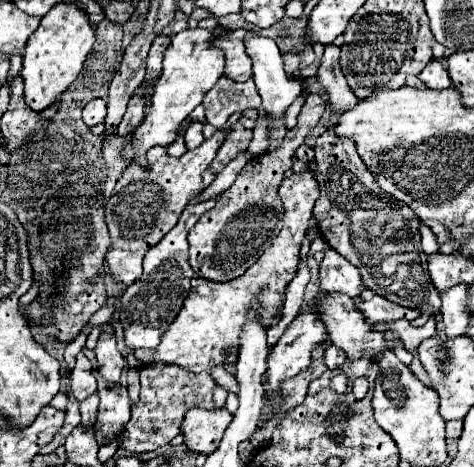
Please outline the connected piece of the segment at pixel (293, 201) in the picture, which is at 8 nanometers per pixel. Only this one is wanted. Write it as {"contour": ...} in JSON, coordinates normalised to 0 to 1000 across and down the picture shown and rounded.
{"contour":[[[656,364],[639,373],[618,373],[597,385],[589,403],[589,420],[601,441],[601,467],[597,467],[601,484],[593,501],[576,514],[568,535],[559,535],[555,548],[500,600],[458,608],[458,604],[441,604],[428,595],[407,595],[403,625],[390,638],[378,677],[357,698],[357,707],[344,715],[340,737],[331,745],[285,749],[289,771],[306,779],[357,775],[357,779],[395,788],[403,797],[424,797],[424,792],[437,792],[441,784],[496,779],[504,719],[521,685],[525,651],[534,651],[534,642],[551,642],[551,694],[559,694],[559,702],[568,702],[576,685],[593,677],[601,617],[627,587],[631,531],[635,531],[643,493],[652,484],[648,475],[660,458],[660,437],[673,424],[673,394]]]}

